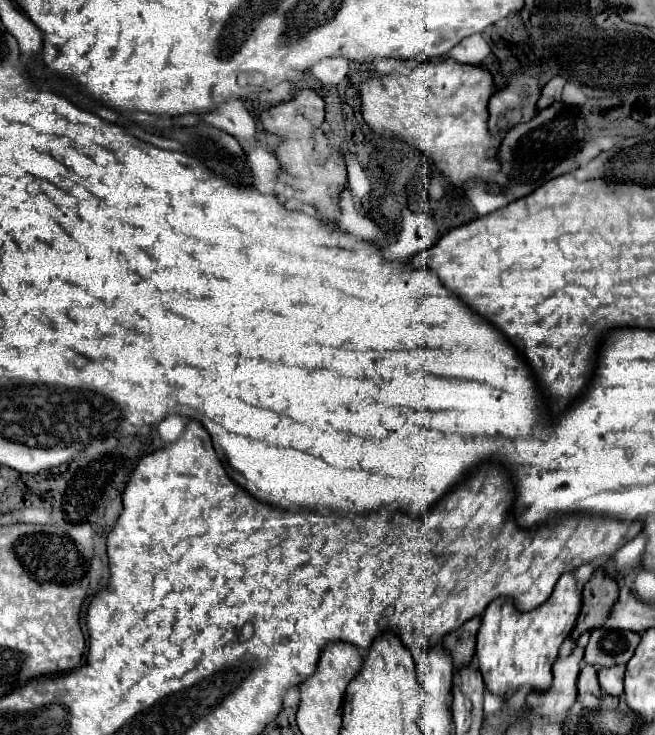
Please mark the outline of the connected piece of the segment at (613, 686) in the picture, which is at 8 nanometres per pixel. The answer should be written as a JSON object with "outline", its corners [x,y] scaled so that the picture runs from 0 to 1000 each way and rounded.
{"outline":[[[939,905],[930,910],[915,910],[915,929],[930,946],[948,946],[951,943],[951,921],[954,921],[954,905]]]}

